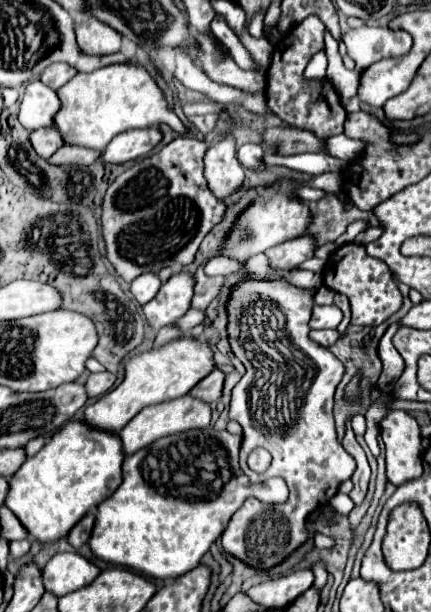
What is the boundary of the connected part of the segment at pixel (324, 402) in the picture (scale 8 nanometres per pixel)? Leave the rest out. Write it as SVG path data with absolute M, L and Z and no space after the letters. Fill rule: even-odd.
M247 278L231 288L227 300L227 334L229 346L233 354L247 368L245 376L235 384L231 396L229 416L237 420L243 428L243 444L239 466L243 474L253 482L263 482L273 476L279 476L289 486L289 500L277 506L265 506L257 498L247 498L243 506L231 516L227 530L223 532L223 548L237 556L239 560L255 566L255 568L271 568L285 560L297 546L307 540L307 516L327 502L327 490L331 496L337 494L339 484L353 476L355 460L345 452L341 442L337 440L337 430L333 422L333 402L335 390L345 374L345 366L339 358L335 358L327 348L309 340L309 318L313 310L315 288L297 288L283 280L263 280L263 278ZM253 448L265 448L271 452L273 462L263 474L255 474L247 468L247 456Z

